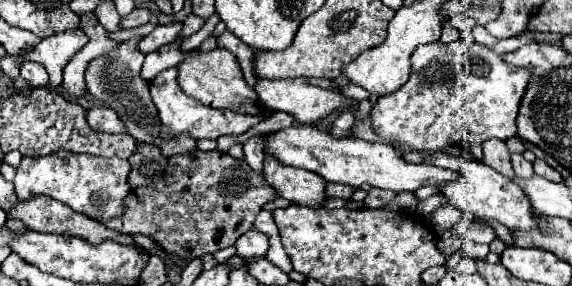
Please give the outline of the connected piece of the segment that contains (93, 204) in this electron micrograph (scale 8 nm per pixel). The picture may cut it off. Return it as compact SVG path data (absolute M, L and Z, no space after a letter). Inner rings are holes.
M70 151L52 153L46 157L24 157L16 169L16 195L30 199L32 195L50 195L90 219L108 219L122 213L122 201L130 193L128 185L130 163L118 157L104 159L94 155L76 155Z

